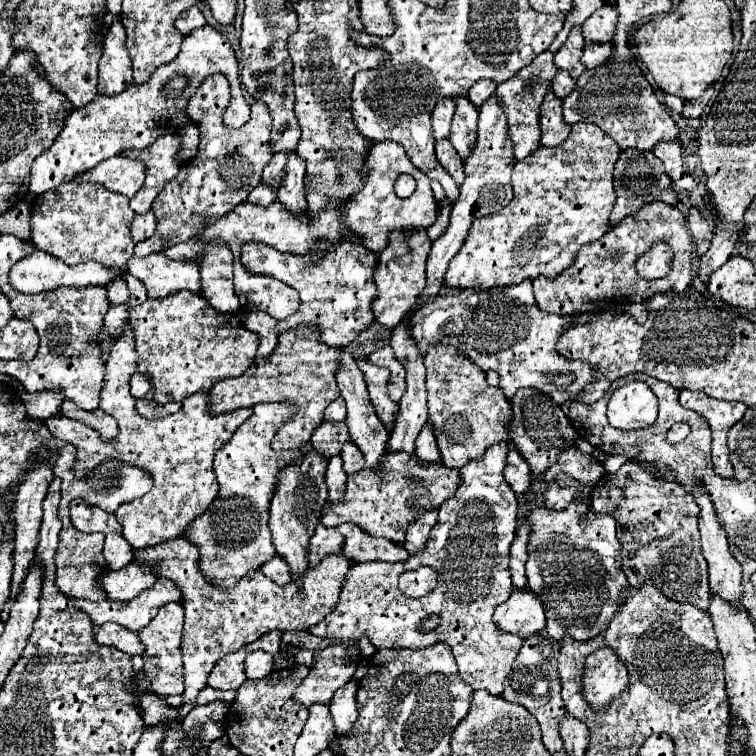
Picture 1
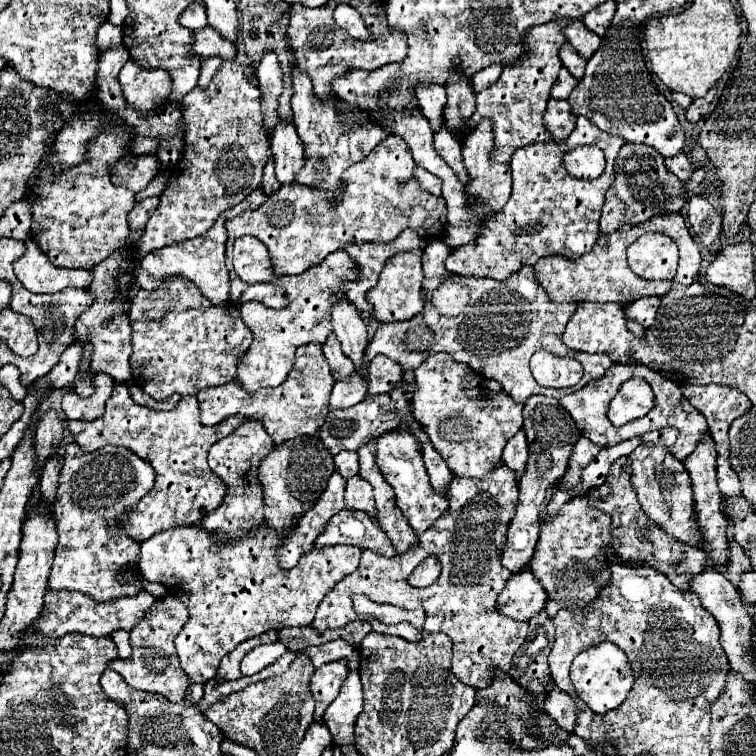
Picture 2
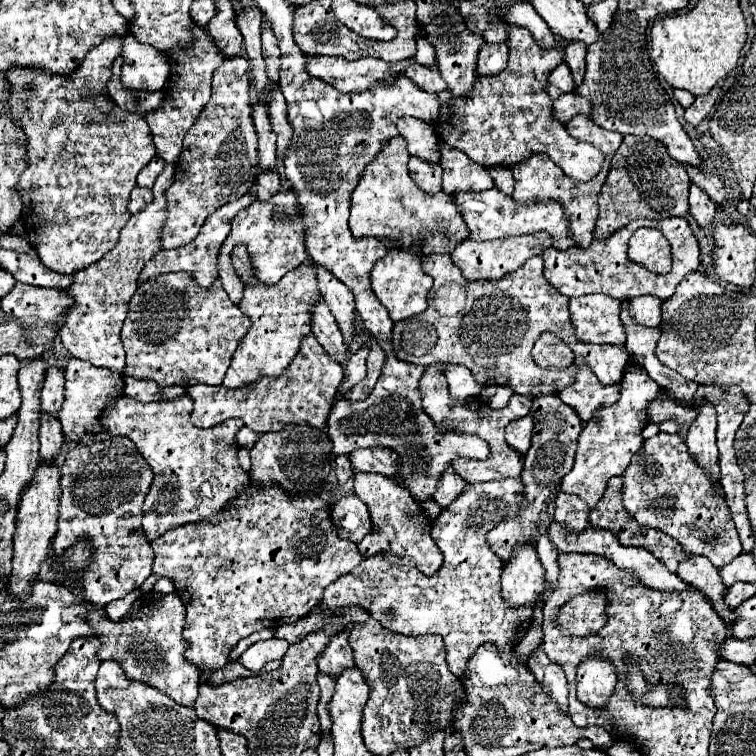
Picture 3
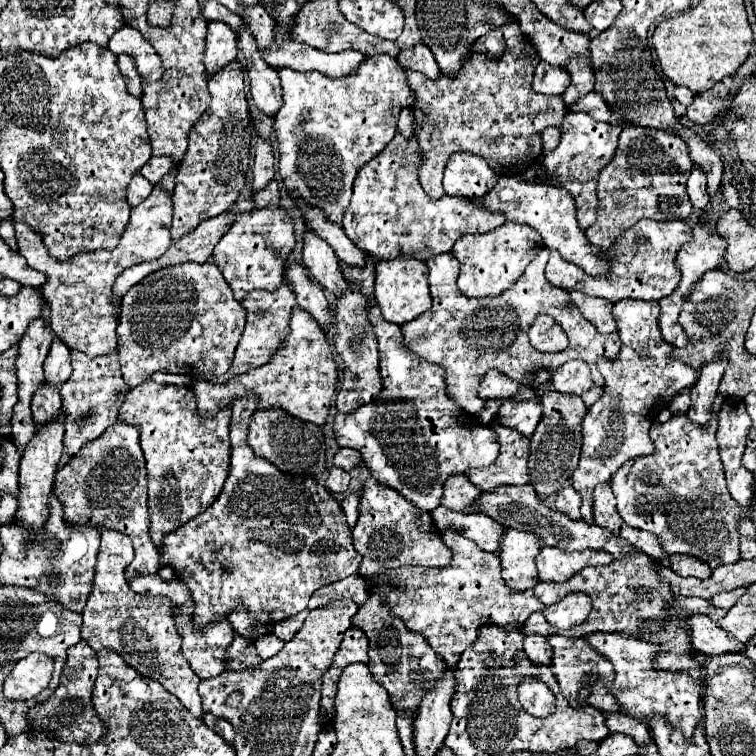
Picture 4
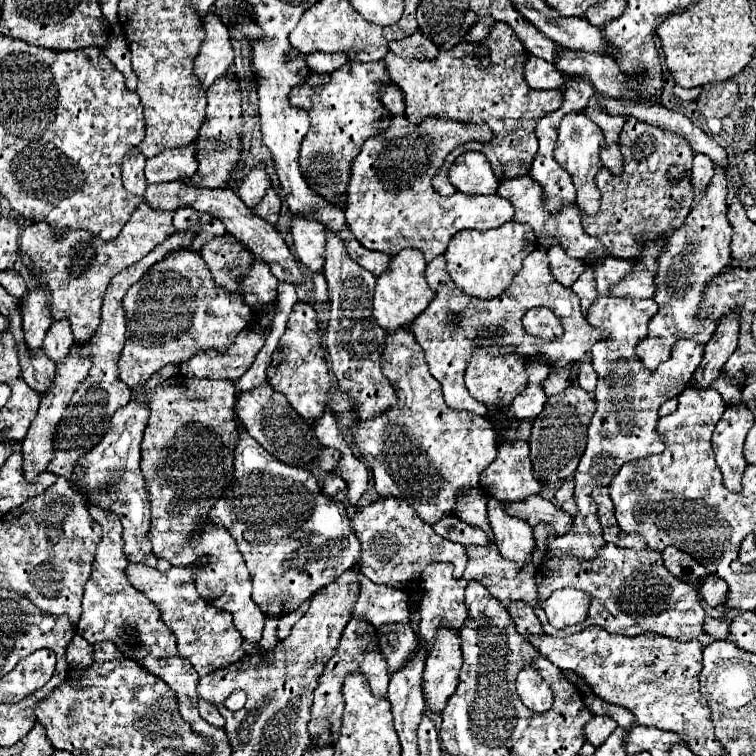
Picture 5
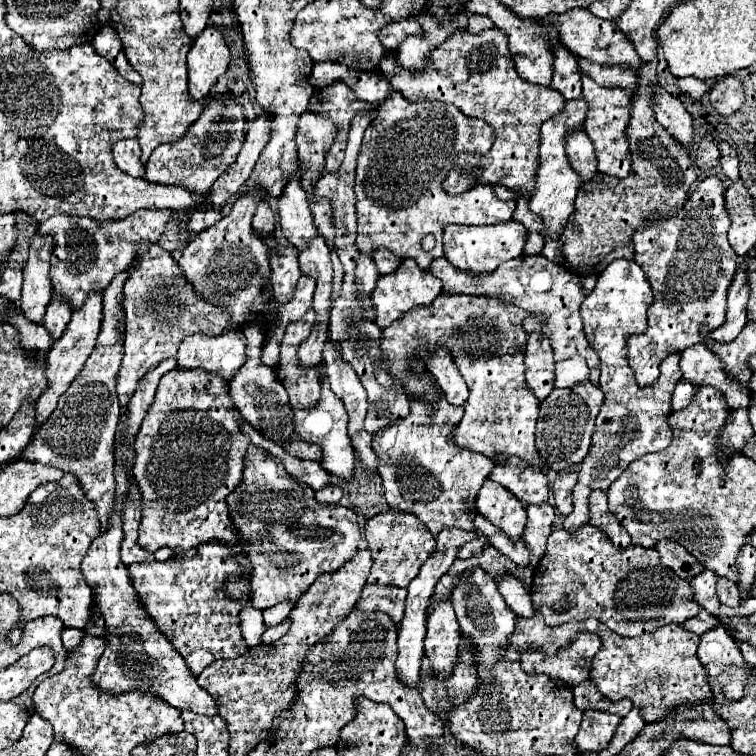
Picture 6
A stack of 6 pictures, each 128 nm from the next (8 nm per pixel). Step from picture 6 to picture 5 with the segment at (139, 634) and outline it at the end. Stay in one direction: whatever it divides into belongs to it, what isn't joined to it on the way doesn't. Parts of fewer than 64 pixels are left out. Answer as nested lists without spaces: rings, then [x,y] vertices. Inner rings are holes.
[[[198,698],[196,708],[198,708],[200,716],[202,716],[206,722],[210,722],[210,724],[214,724],[214,726],[220,726],[220,728],[224,728],[224,718],[220,716],[220,712],[218,712],[218,706],[216,706],[216,704],[212,704],[212,702],[208,702],[208,700]]]

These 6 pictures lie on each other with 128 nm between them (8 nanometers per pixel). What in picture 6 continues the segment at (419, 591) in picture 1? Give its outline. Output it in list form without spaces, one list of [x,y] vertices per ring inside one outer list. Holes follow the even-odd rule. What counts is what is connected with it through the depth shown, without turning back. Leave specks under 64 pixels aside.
[[[388,510],[376,514],[366,522],[364,536],[368,548],[374,554],[374,566],[368,576],[368,584],[390,584],[390,586],[406,588],[418,574],[424,560],[436,550],[436,538],[430,534],[430,530],[416,516],[406,512],[402,514]],[[480,536],[480,538],[472,540],[472,542],[466,542],[466,544],[458,550],[458,558],[474,558],[474,556],[480,556],[488,544],[490,544],[490,542],[488,542],[486,536]]]

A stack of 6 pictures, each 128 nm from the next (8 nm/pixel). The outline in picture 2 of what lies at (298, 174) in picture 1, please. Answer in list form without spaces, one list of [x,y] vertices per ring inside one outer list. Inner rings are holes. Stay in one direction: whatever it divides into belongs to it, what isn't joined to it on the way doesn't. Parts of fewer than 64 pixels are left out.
[[[292,120],[280,122],[274,128],[270,148],[276,162],[276,178],[280,184],[296,182],[294,174],[304,166],[304,148],[296,134],[296,126]]]

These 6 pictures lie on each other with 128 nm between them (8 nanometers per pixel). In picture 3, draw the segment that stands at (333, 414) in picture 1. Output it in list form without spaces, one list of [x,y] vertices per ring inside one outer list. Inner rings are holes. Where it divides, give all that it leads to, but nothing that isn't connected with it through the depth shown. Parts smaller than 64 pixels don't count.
[[[450,254],[426,256],[422,258],[422,268],[434,278],[430,306],[420,316],[404,320],[404,324],[394,324],[392,342],[400,360],[422,366],[436,362],[462,364],[472,372],[478,384],[510,386],[516,394],[530,398],[558,394],[560,388],[572,382],[572,376],[580,364],[588,364],[602,384],[616,384],[622,378],[628,362],[626,348],[614,344],[586,344],[576,338],[568,312],[568,298],[560,296],[560,292],[556,292],[556,288],[544,280],[542,256],[530,258],[522,268],[512,272],[512,276],[504,276],[504,280],[470,284],[462,278],[462,292],[460,274],[456,264],[450,260]],[[542,332],[554,332],[572,348],[572,366],[558,370],[540,368],[534,362],[530,346]],[[360,348],[348,362],[346,366],[346,380],[342,382],[340,388],[352,388],[352,384],[358,384],[366,372],[366,354],[368,354],[368,348]]]

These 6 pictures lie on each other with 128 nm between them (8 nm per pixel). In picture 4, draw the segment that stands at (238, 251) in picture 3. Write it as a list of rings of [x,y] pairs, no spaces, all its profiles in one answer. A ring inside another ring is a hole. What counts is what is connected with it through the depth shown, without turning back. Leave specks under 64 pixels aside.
[[[282,284],[276,292],[254,290],[242,300],[242,306],[246,308],[248,316],[246,316],[246,328],[244,328],[242,340],[238,342],[232,366],[226,374],[212,376],[212,382],[228,382],[228,378],[250,372],[252,368],[258,368],[258,366],[266,364],[272,358],[274,350],[280,346],[280,342],[288,334],[288,320],[290,320],[292,308],[296,306],[296,294],[288,288],[288,284]]]

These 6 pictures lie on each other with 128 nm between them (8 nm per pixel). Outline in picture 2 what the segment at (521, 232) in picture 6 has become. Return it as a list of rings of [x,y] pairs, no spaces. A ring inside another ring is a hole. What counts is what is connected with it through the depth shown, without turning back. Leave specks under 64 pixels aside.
[[[578,116],[576,128],[561,142],[538,143],[520,148],[512,160],[512,178],[514,188],[508,204],[488,220],[484,236],[454,248],[446,260],[446,268],[454,274],[476,276],[476,278],[496,278],[506,280],[512,272],[526,264],[536,264],[538,258],[548,254],[562,254],[568,258],[584,256],[592,250],[600,236],[598,220],[604,204],[604,194],[614,182],[614,160],[624,140],[596,128],[588,118]],[[580,144],[594,144],[606,154],[606,170],[600,178],[590,182],[578,182],[562,166],[562,154],[568,148]],[[536,222],[538,228],[534,234],[518,234],[520,226]]]

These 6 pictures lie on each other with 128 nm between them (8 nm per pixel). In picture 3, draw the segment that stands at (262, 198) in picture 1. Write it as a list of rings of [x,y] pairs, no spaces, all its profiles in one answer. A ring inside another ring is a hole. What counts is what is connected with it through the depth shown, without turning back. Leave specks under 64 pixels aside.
[[[246,194],[234,202],[228,202],[224,204],[222,208],[218,208],[214,214],[208,216],[208,220],[204,222],[200,234],[186,246],[180,246],[180,248],[174,248],[174,250],[160,250],[158,256],[154,256],[140,272],[140,276],[158,276],[158,274],[166,274],[166,272],[178,272],[178,270],[184,270],[184,272],[190,272],[194,276],[194,280],[200,284],[200,286],[210,286],[212,280],[218,276],[216,272],[216,256],[218,256],[218,250],[222,246],[222,242],[226,240],[226,236],[230,234],[230,222],[232,218],[238,214],[238,210],[250,206],[254,202],[254,194]]]

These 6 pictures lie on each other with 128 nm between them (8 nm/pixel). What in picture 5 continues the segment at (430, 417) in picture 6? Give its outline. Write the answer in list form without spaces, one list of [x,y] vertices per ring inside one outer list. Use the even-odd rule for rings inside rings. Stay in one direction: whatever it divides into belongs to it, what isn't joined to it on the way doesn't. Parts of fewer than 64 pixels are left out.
[[[400,328],[388,334],[384,376],[396,390],[398,406],[374,420],[356,422],[352,428],[356,446],[374,470],[380,496],[406,500],[422,520],[436,524],[444,516],[456,512],[460,490],[480,486],[480,472],[498,452],[496,432],[488,428],[488,420],[482,416],[444,404],[440,382],[428,372],[424,352],[412,332]]]

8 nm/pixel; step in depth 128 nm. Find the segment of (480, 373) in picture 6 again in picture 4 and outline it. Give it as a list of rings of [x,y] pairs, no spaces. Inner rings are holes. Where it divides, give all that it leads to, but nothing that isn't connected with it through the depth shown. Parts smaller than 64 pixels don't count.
[[[496,368],[488,370],[478,384],[478,396],[480,398],[514,398],[518,394],[518,390],[522,388],[522,382],[518,380],[510,380],[506,374],[498,372]]]

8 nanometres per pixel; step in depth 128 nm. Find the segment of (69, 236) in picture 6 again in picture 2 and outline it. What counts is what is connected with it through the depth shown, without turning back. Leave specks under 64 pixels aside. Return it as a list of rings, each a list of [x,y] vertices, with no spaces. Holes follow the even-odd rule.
[[[130,230],[128,238],[126,238],[126,246],[124,250],[116,250],[114,254],[110,254],[106,260],[102,260],[100,264],[96,264],[90,272],[92,272],[92,282],[88,286],[88,292],[94,296],[94,302],[88,306],[88,310],[84,310],[80,314],[80,318],[76,320],[74,326],[74,342],[84,342],[86,340],[86,350],[90,354],[90,374],[96,372],[106,372],[110,374],[116,382],[124,382],[130,380],[130,366],[128,366],[128,358],[130,358],[130,320],[128,314],[124,310],[126,306],[126,298],[128,298],[128,290],[136,278],[136,270],[138,270],[138,258],[134,256],[134,246],[136,242],[142,238],[144,230]]]

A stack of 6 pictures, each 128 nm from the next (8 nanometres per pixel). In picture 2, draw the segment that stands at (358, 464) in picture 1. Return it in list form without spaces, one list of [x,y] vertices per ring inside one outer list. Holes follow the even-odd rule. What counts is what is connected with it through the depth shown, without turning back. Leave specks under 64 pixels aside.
[[[340,452],[334,456],[334,464],[336,464],[336,470],[348,480],[352,476],[358,474],[358,454],[356,452]]]

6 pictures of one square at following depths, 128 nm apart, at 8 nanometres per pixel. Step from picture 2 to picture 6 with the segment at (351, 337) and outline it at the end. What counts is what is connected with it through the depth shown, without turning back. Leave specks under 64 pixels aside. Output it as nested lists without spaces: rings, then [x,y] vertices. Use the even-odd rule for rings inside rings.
[[[294,174],[278,196],[278,216],[282,234],[296,248],[306,248],[308,240],[316,236],[316,226],[312,220],[312,212],[308,208],[306,192],[300,188],[300,178]]]

